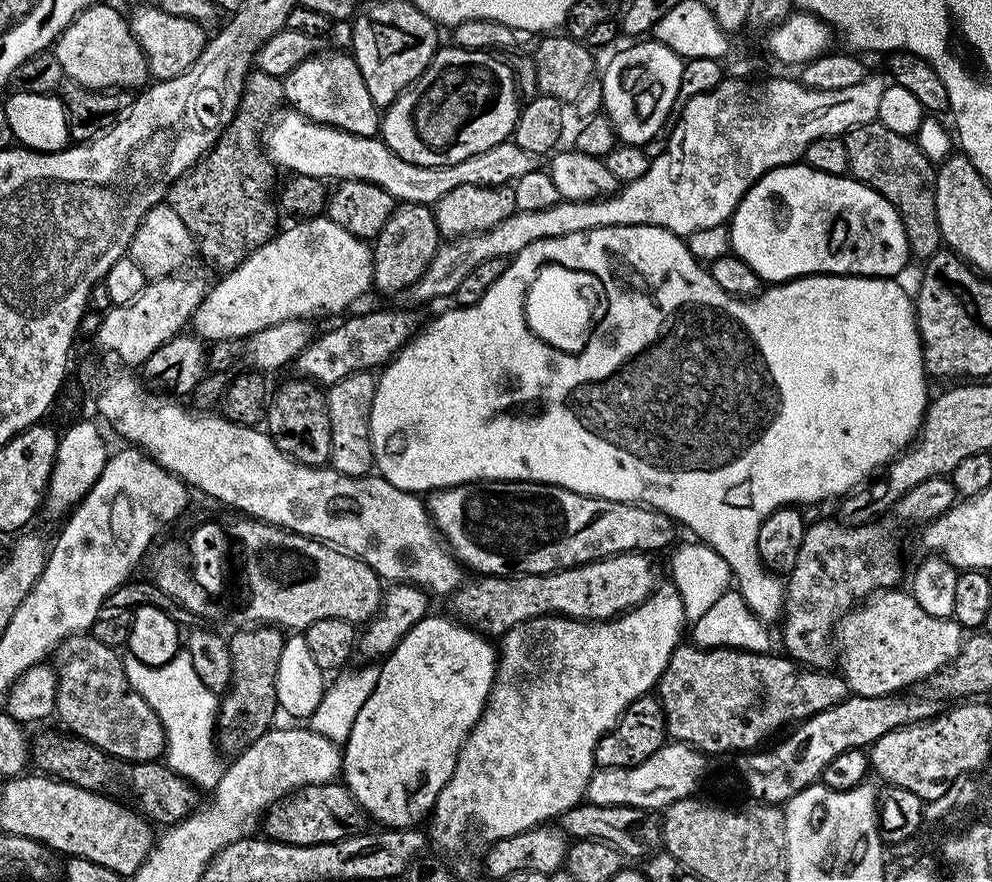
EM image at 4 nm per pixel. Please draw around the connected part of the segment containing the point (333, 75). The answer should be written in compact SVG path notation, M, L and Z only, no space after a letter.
M340 52L324 55L312 55L283 77L285 101L314 124L340 128L355 136L376 136L382 112L370 98L370 90L366 90L366 82L362 82L355 59Z

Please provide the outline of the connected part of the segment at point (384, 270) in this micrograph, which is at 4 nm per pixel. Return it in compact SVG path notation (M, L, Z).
M401 203L390 214L386 226L382 226L374 241L372 283L375 291L403 293L411 288L415 280L422 278L441 243L435 211L426 204Z

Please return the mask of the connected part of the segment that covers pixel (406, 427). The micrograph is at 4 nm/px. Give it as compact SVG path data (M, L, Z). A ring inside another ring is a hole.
M602 226L598 230L566 234L562 238L550 238L526 246L526 250L522 250L507 261L502 278L498 278L498 282L494 282L494 286L490 286L490 290L482 294L477 304L469 308L452 306L449 312L442 313L432 325L428 324L423 330L418 331L404 348L383 366L376 381L376 393L370 410L370 438L375 471L403 492L417 494L428 494L433 490L453 488L455 484L470 484L477 480L529 480L535 484L557 484L583 496L597 496L627 504L641 503L649 508L657 508L660 512L665 512L671 520L675 520L677 525L684 527L685 524L697 541L713 548L729 563L735 587L742 594L742 598L746 598L750 610L757 618L765 622L779 621L784 611L786 588L781 577L775 572L769 572L760 560L760 551L756 543L758 530L764 519L774 510L785 506L805 506L804 504L816 504L819 500L828 500L831 496L843 498L849 495L853 490L859 489L873 474L879 473L881 469L891 464L915 440L920 425L924 423L924 414L928 411L930 403L930 395L928 396L930 377L927 368L924 367L924 346L920 342L920 331L916 328L914 300L909 293L908 296L904 293L902 285L896 284L900 282L892 278L831 274L801 276L795 280L787 280L784 284L765 287L751 299L741 298L722 290L722 286L714 282L711 271L704 269L703 272L700 268L703 268L701 261L692 257L687 243L681 237L658 226Z

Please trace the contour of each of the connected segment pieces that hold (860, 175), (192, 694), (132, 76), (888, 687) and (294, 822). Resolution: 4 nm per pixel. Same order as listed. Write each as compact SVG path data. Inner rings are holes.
M879 122L860 124L858 127L852 128L844 136L844 141L848 155L848 172L859 180L865 189L871 190L877 197L883 198L885 196L896 207L896 212L900 215L900 224L904 227L904 236L908 239L906 247L909 253L913 257L927 258L935 252L941 251L942 241L938 226L938 210L934 206L936 168L928 161L927 154L915 144L917 141L902 134L894 134L894 130L890 130Z
M182 650L170 662L157 668L138 662L138 658L123 657L126 678L130 686L154 710L164 728L166 741L166 763L190 784L204 790L215 788L223 774L225 765L220 764L218 755L218 696L206 686L190 662L190 654ZM217 756L217 757L216 757ZM204 787L204 788L203 788Z
M93 2L89 8L82 10L66 26L66 30L56 39L54 51L58 62L62 64L65 77L71 83L81 84L83 88L98 88L101 90L140 90L149 83L147 58L144 56L142 46L135 40L131 26L126 16L119 12L112 4Z
M885 590L855 607L840 618L834 633L834 648L838 653L838 668L848 687L857 696L890 696L908 690L919 680L927 681L942 671L959 654L966 639L965 629L951 618L934 618L926 614L912 597L911 591Z
M342 782L315 784L300 788L272 805L262 817L262 832L269 840L290 846L314 846L338 842L342 838L369 831L370 817L360 803L352 797Z

